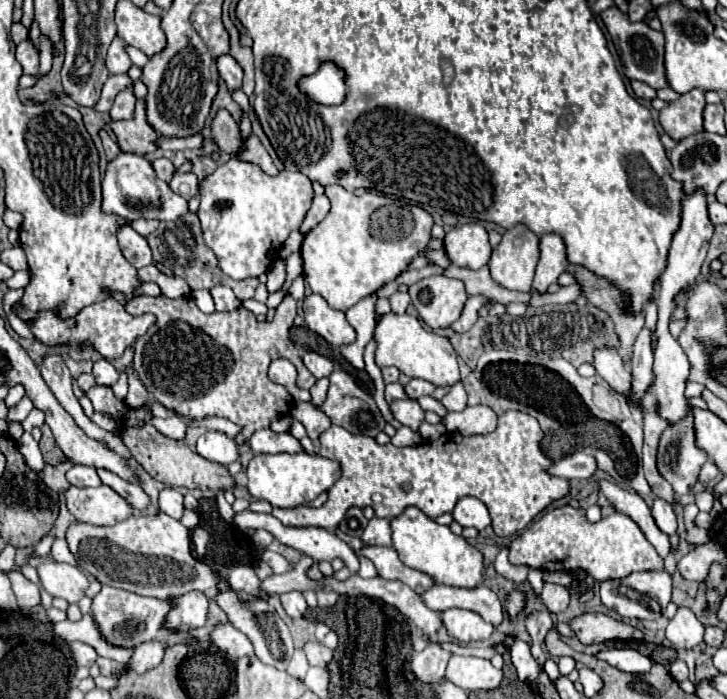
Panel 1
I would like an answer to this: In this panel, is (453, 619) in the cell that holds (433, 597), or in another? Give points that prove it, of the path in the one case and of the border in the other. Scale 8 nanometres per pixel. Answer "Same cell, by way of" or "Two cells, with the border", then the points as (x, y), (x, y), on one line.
Two cells, with the border (440, 613), (451, 608), (471, 610), (471, 612), (480, 614), (483, 620), (490, 622), (496, 627)

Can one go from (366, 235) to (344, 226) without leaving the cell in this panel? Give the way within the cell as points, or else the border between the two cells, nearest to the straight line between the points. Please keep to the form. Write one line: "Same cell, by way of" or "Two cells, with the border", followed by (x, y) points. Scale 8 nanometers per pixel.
Same cell, by way of (352, 233)

